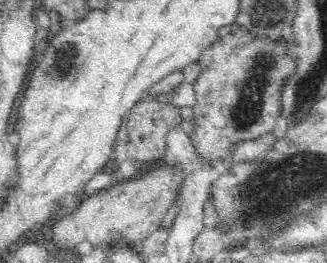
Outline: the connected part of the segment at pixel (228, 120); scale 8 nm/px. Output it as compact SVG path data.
M233 24L220 29L216 42L202 52L199 59L201 74L196 83L193 83L196 103L193 105L193 129L189 137L196 153L207 159L208 163L214 164L215 169L220 169L222 159L231 160L230 155L238 143L256 140L273 133L282 113L281 97L284 83L295 75L297 69L297 59L288 54L286 47L287 41L284 41L284 38L278 41L263 39L246 31L244 27Z

